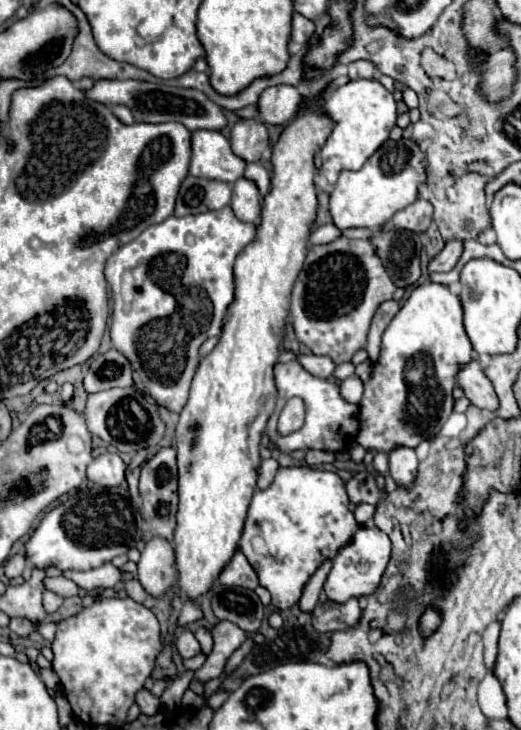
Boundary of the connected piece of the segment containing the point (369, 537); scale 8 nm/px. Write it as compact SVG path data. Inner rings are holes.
M361 526L353 534L351 542L345 544L337 556L333 558L333 568L325 580L325 594L333 602L347 602L349 598L359 598L373 594L373 590L379 586L381 576L387 568L391 556L391 540L387 534L377 530L377 526Z

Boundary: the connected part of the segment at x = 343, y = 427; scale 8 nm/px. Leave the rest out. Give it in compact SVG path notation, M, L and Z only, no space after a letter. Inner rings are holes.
M299 362L273 366L275 372L275 388L277 388L277 402L275 410L267 420L267 436L277 446L279 452L291 454L295 450L327 450L327 452L343 452L349 442L359 434L359 404L351 404L341 396L341 388L335 380L323 380L309 374ZM293 396L299 396L305 404L305 424L291 434L291 438L281 438L275 430L279 412L283 410L285 402Z

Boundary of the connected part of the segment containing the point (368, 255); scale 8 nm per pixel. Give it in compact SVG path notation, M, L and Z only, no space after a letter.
M339 236L325 246L309 246L289 302L295 336L313 354L329 356L335 364L349 362L357 350L365 348L373 314L393 294L395 286L369 240Z

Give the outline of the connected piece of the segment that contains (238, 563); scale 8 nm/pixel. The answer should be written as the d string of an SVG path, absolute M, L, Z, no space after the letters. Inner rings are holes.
M237 550L231 562L225 566L219 576L219 582L225 586L245 586L249 590L255 590L259 586L257 574L241 550Z

